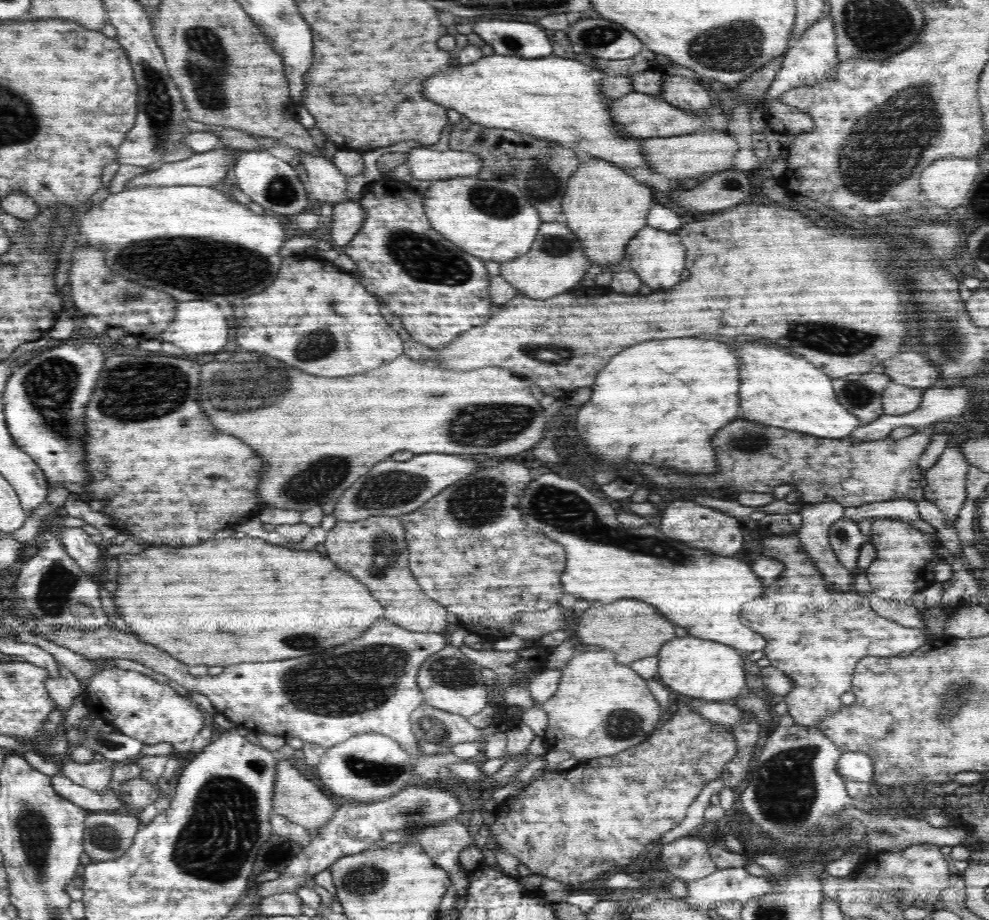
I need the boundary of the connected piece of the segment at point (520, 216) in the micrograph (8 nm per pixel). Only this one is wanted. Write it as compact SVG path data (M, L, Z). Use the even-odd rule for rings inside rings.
M478 175L434 181L421 198L432 228L484 262L502 264L520 258L536 240L543 222L515 184L482 180Z

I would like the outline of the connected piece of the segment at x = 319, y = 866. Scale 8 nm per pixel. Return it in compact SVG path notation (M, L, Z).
M417 783L414 786L406 786L384 800L366 803L348 801L339 806L332 820L312 836L309 845L299 850L299 853L290 859L286 869L278 877L270 882L258 884L256 894L259 898L278 893L294 894L298 888L304 888L312 876L326 870L342 856L378 848L375 844L384 832L394 831L404 835L404 838L409 839L406 843L416 842L413 836L420 830L452 821L462 812L463 804L457 796L441 788L425 787Z

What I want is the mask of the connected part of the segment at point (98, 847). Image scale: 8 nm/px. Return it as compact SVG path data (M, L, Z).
M90 813L85 819L83 849L94 861L114 860L125 855L141 822L136 816Z

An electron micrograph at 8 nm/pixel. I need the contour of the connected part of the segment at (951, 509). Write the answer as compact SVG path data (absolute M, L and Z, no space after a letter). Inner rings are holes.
M961 443L946 447L938 462L924 471L926 500L934 501L946 516L946 522L954 524L958 512L964 506L966 500L966 473L969 462L961 451Z

